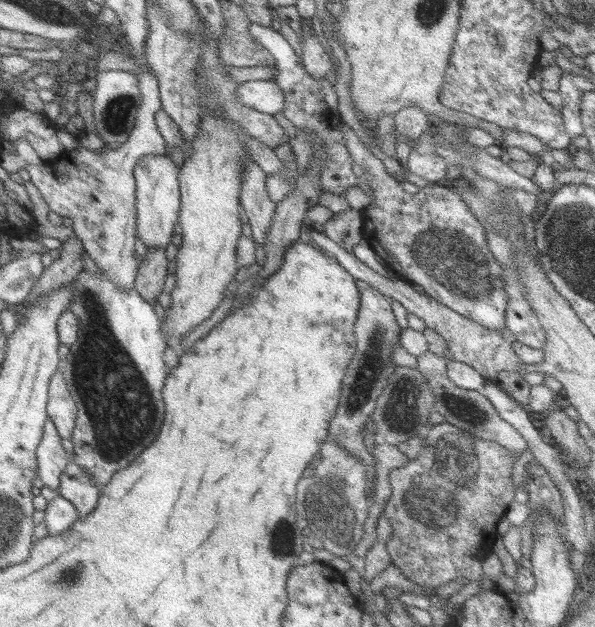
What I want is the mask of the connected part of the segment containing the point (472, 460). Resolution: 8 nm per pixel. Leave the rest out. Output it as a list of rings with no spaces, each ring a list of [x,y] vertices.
[[[432,426],[426,433],[425,444],[422,447],[419,455],[416,459],[410,460],[404,467],[398,469],[392,469],[388,473],[387,487],[388,493],[386,496],[386,503],[383,509],[386,514],[386,518],[392,526],[392,537],[387,543],[387,551],[392,558],[392,564],[400,569],[400,572],[408,580],[412,580],[414,583],[420,586],[429,586],[432,588],[438,588],[446,584],[452,584],[454,580],[459,577],[464,577],[471,581],[477,581],[483,579],[482,564],[489,554],[493,553],[493,547],[495,546],[497,536],[497,524],[500,518],[506,515],[508,506],[514,500],[517,487],[512,482],[512,465],[518,462],[518,454],[510,452],[508,448],[500,446],[500,444],[493,441],[486,441],[476,437],[466,437],[466,432],[456,431],[456,426],[450,426],[446,429],[446,433],[450,433],[452,437],[442,437],[442,426]]]

